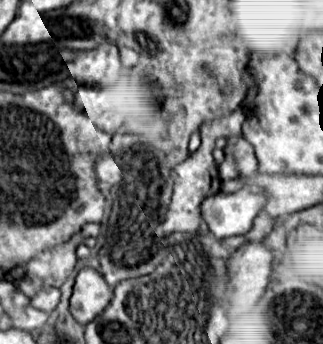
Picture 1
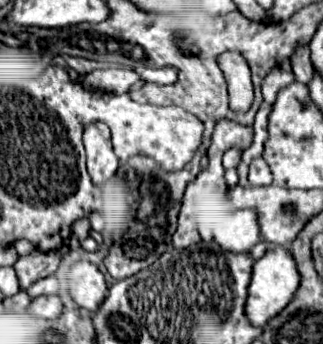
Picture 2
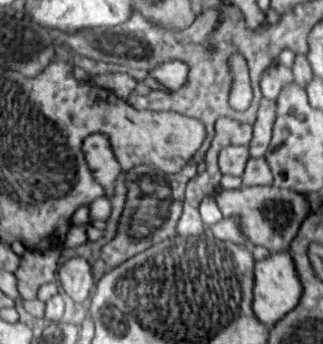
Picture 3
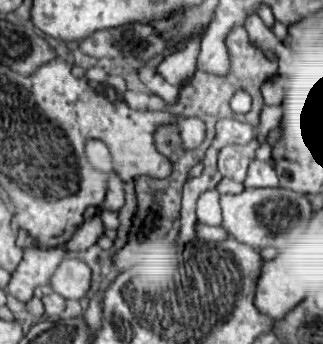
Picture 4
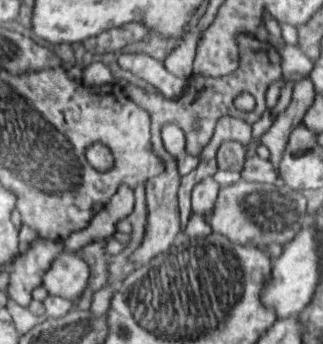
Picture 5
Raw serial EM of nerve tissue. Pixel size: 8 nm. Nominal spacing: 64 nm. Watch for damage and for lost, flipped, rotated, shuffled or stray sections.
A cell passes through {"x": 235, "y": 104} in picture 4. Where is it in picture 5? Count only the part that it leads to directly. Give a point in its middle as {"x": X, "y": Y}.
{"x": 246, "y": 102}

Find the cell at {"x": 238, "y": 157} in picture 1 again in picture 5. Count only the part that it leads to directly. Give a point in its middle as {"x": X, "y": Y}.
{"x": 257, "y": 170}

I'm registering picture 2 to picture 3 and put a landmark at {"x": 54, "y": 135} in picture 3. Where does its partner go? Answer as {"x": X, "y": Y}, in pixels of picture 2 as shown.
{"x": 61, "y": 129}

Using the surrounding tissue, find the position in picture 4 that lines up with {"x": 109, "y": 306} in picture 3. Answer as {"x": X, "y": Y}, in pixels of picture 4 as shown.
{"x": 113, "y": 310}

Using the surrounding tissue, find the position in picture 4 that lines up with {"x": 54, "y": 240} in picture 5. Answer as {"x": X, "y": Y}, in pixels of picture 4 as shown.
{"x": 57, "y": 244}

